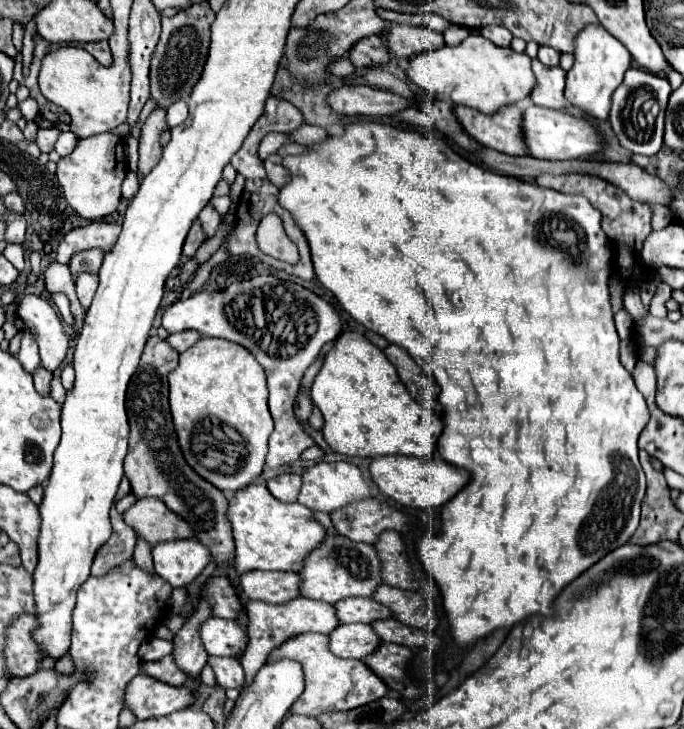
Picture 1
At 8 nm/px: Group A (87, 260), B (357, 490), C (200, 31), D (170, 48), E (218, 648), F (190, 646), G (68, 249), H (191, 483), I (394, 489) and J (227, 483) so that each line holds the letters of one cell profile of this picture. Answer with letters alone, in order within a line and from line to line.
A
B
C D
E
F
G
H
I
J

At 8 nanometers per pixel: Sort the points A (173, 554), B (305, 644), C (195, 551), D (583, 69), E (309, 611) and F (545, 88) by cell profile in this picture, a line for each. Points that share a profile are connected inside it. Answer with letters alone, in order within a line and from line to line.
A C
B
D
E
F

